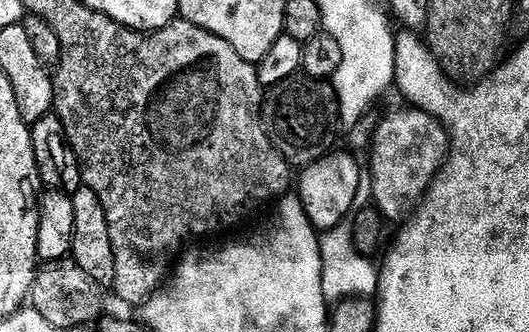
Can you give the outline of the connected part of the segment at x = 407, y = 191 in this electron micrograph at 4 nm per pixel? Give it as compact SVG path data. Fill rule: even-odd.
M405 110L394 111L386 120L383 118L379 122L374 133L373 142L368 148L368 156L370 155L370 191L374 194L372 203L373 206L377 207L383 220L386 221L398 218L398 220L401 220L419 202L431 180L438 174L438 170L442 167L448 154L446 128L441 126L438 120L433 119L427 111Z

